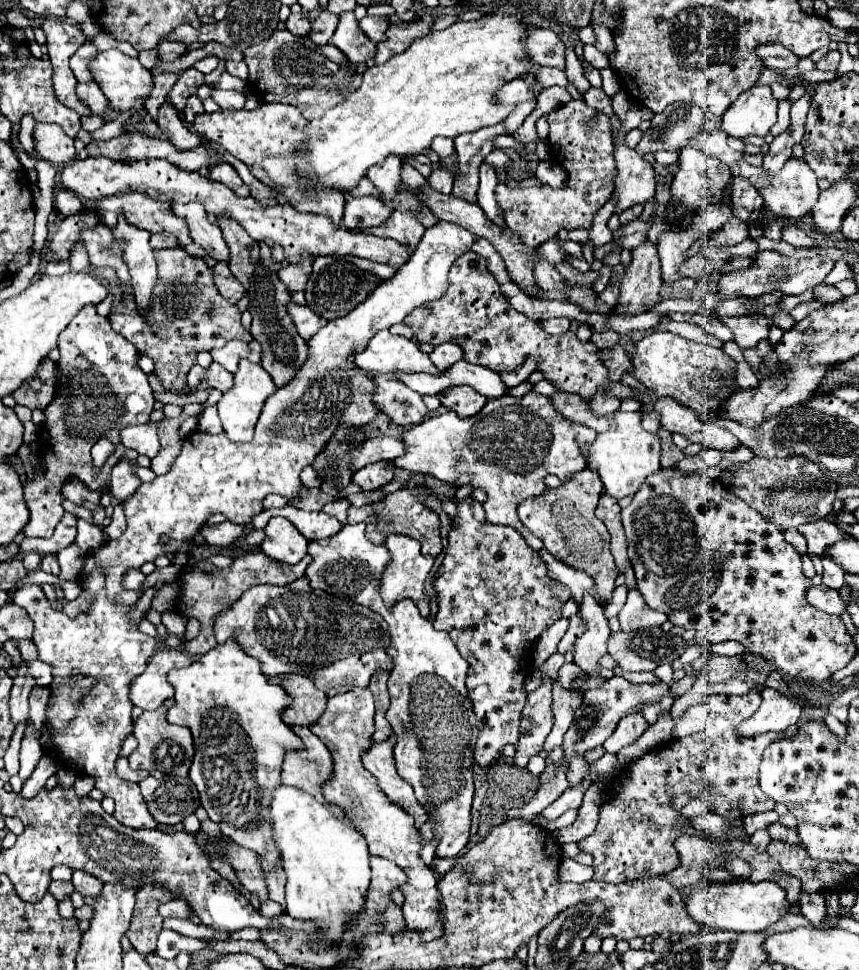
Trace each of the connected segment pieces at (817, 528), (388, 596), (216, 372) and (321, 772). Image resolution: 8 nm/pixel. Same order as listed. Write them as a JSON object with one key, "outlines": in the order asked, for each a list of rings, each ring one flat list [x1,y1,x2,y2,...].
{"outlines":[[[827,519,803,523,797,527,797,531,807,539,807,549,811,555,823,555,827,545,833,545,835,541,843,539,843,533]],[[391,535,391,537,387,537,385,547,391,551,393,561,383,571,383,579,381,579,381,597,383,597,383,601,391,607,395,601,411,597,417,603,421,615,427,617,429,615,429,597,425,595,425,579,427,579,435,559,423,555,421,553,421,543,407,537,407,535]],[[211,363,211,367,207,369,207,375,205,379,199,383,197,389,207,389,207,387,213,387,213,389,219,389,219,391,229,391,233,387,233,375,223,369,219,363]],[[295,725,291,727,291,731,303,739,303,749,285,753,281,781,285,785,307,791,309,795,325,803,319,785,331,777,331,753,321,743,321,739,309,731,309,727]]]}

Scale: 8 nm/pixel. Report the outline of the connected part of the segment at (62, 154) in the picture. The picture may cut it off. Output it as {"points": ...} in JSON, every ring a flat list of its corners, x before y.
{"points":[[37,123,33,131,35,141,35,153,55,165,65,165,75,159,75,147,73,139,59,129,59,125,51,123]]}

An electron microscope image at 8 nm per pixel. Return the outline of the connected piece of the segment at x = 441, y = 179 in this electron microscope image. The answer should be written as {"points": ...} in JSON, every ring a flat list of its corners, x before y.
{"points":[[437,169,437,171,433,171,433,173,429,175,429,185,431,185,435,191,439,191,439,193,449,195,449,193,451,193,451,187,453,187,453,175,451,175,451,171,447,171,447,169]]}

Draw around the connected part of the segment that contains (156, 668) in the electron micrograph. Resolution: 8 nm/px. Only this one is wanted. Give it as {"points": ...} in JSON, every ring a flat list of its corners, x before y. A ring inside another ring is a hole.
{"points":[[177,649,157,651,147,663,147,669,141,673,141,677,135,677,135,681,131,681,129,685,131,701,141,709,157,709,165,699,171,699,175,691,165,679,167,671,173,667,187,667,191,663,193,657,183,651]]}

